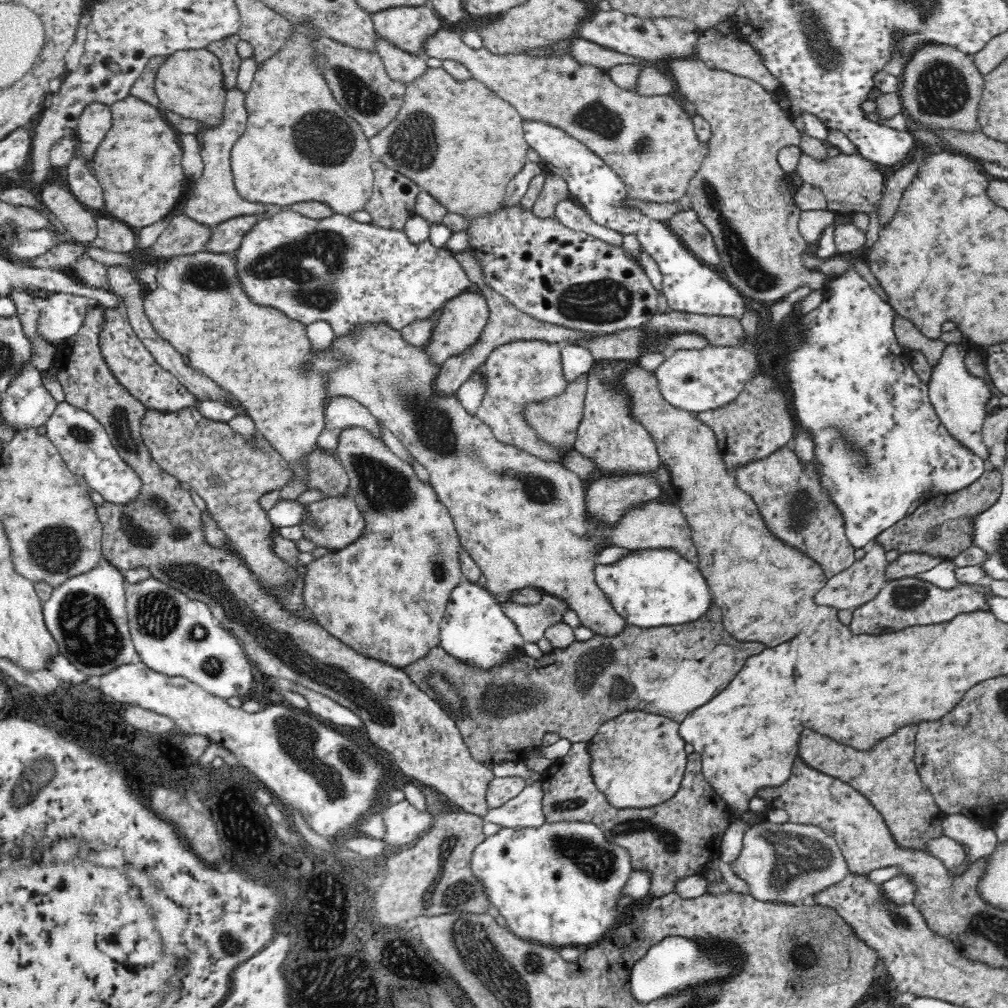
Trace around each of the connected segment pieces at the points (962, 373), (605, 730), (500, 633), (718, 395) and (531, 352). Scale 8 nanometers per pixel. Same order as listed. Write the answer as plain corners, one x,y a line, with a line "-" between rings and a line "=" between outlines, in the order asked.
947,345
942,365
933,370
932,382
927,385
929,399
948,437
982,462
990,462
991,450
983,443
981,431
987,420
984,410
986,399
990,395
996,395
996,392
991,390
988,380
970,376
964,366
964,360
964,351
960,345
=
630,712
630,714
626,714
626,716
620,716
616,722
602,726
602,730
598,732
598,736
596,736
596,738
594,738
594,740
588,744
588,748
590,749
590,753
592,753
593,756
593,775
595,785
597,786
597,789
603,794
603,796
606,796
606,799
608,799
608,803
610,805
618,809
642,810
665,804
666,802
669,802
671,799
673,799
674,796
676,796
678,790
680,790
683,779
685,778
688,764
688,755
686,755
686,752
684,751
686,741
680,736
679,728
680,725
676,724
672,720
668,720
663,716
646,714
645,712
=
462,579
452,589
440,624
439,646
452,656
467,661
476,661
482,667
497,663
506,651
523,647
523,652
531,658
540,658
545,652
535,642
525,642
515,626
502,614
496,598
485,590
=
708,343
702,350
669,354
655,374
660,381
662,395
670,404
700,414
732,404
760,370
762,366
756,353
742,347
721,347
=
522,340
522,342
510,342
504,344
494,350
490,357
484,363
484,371
487,378
487,388
479,404
475,410
475,415
486,424
495,439
500,444
506,446
514,446
523,451
529,452
532,456
539,458
546,464
560,464
566,463
566,458
570,456
570,452
574,451
573,444
568,443
554,443
554,440
546,439
537,431
537,426
533,425
533,421
529,418
529,411
535,408
543,408
546,404
552,403
555,399
562,398
568,392
569,380
566,377
564,368
562,344
551,343
550,341
542,340

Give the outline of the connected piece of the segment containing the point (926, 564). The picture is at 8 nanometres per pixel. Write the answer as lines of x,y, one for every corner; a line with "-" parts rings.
906,553
886,566
885,582
887,584
898,582
898,580
920,577
934,568
943,564
941,558
934,558
928,554

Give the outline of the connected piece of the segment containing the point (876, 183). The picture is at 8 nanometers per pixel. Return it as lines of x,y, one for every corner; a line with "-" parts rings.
801,156
794,170
804,183
818,183
824,187
824,195
828,199
830,210
836,214
850,214
862,211
870,212
873,204
880,199
883,188
883,177
874,163
862,156
844,156
828,159
828,162
818,162
811,156

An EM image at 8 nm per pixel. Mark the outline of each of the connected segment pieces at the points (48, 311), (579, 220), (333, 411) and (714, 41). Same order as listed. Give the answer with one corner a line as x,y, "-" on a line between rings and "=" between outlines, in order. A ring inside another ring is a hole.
54,293
48,298
49,304
41,309
40,312
40,331
48,337
48,339
69,339
80,332
84,326
84,320
90,314
92,308
100,308
102,301
98,298
83,296
78,293
=
567,199
559,200
554,207
555,219
570,230
591,234
606,242
622,244
623,236
611,228
596,224
590,214
582,211
=
350,399
334,400
326,410
324,429
316,439
317,450
328,456
338,458
342,436
356,429
366,433
371,440
379,442
383,448
388,448
384,442
384,428
380,421
362,405
=
706,29
704,36
700,38
700,48
696,57
708,70
719,70
749,78
769,94
778,88
759,54
736,34
718,38
711,34
711,29

